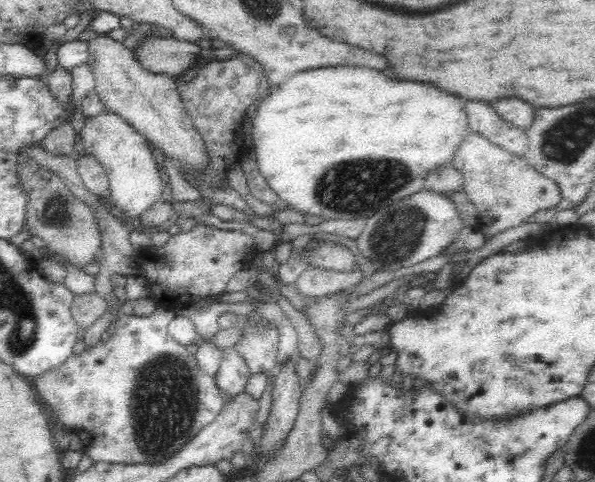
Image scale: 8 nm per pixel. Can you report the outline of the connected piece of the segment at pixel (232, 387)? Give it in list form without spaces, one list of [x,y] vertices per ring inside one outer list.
[[[235,344],[222,349],[221,366],[215,378],[220,392],[225,390],[235,397],[245,391],[251,375],[253,374],[249,370],[245,356],[238,351]]]

